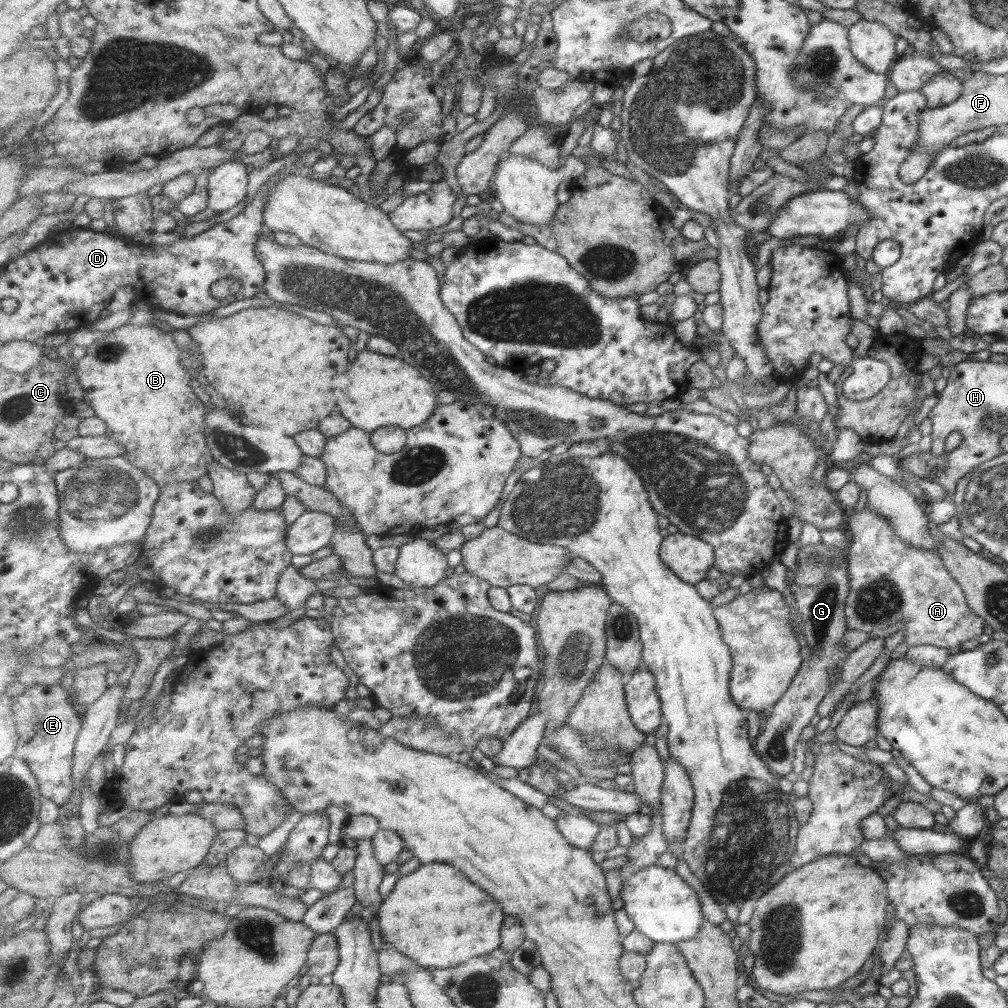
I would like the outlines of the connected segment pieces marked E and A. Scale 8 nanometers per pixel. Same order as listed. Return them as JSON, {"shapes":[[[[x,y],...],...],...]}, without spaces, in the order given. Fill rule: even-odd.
{"shapes":[[[[60,683],[35,684],[23,694],[11,698],[11,710],[15,710],[13,717],[21,735],[15,756],[29,763],[29,768],[40,783],[42,796],[50,798],[59,807],[65,807],[76,790],[76,782],[72,777],[74,750],[82,729],[81,718],[69,700],[69,692]],[[25,735],[29,735],[29,742],[25,742]]],[[[867,507],[845,515],[848,517],[850,545],[846,554],[846,574],[849,592],[844,600],[844,618],[846,628],[871,632],[883,629],[896,622],[903,625],[903,642],[907,648],[919,645],[931,645],[948,649],[959,646],[965,640],[977,639],[982,634],[983,620],[970,612],[960,586],[951,578],[935,550],[925,550],[908,545],[901,540],[881,515]]]]}

